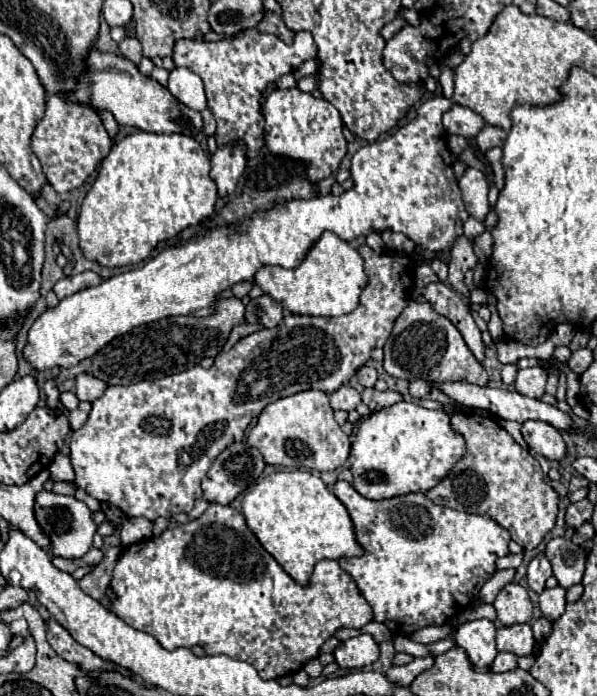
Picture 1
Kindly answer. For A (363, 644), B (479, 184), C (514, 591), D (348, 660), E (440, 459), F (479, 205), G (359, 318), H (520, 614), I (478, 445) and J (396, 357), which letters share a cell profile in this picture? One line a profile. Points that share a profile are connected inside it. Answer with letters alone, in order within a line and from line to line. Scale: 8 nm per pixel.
A D
B F
C H
E
G
I
J

